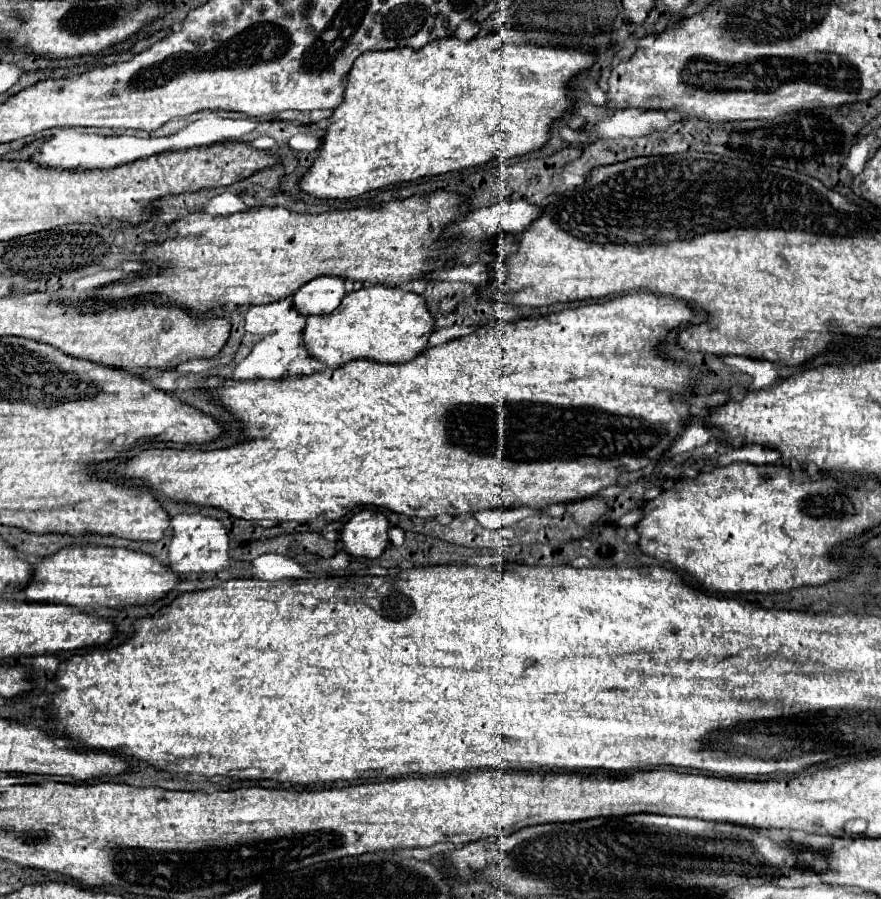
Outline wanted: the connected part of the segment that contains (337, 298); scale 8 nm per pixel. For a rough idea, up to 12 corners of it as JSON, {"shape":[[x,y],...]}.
{"shape":[[320,275],[294,295],[300,315],[332,313],[346,295],[344,279]]}

